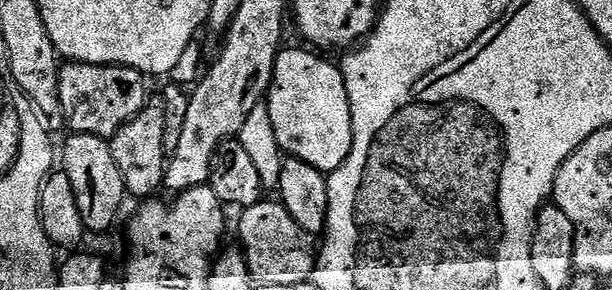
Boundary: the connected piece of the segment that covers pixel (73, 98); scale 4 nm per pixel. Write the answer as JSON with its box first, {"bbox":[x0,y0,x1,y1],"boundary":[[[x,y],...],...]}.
{"bbox":[58,64,149,139],"boundary":[[[61,64],[58,95],[63,124],[68,124],[72,133],[111,139],[134,115],[143,111],[149,100],[144,81],[145,74],[125,65]]]}

